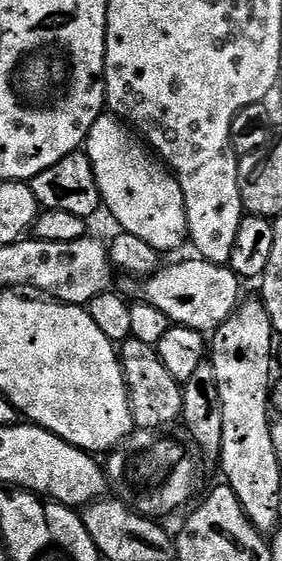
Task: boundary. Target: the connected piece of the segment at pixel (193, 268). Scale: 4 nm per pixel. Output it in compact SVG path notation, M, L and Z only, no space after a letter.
M192 257L173 265L160 266L159 272L169 276L169 297L163 312L172 324L194 331L213 333L227 318L235 314L241 303L241 296L239 297L241 280L230 266Z

